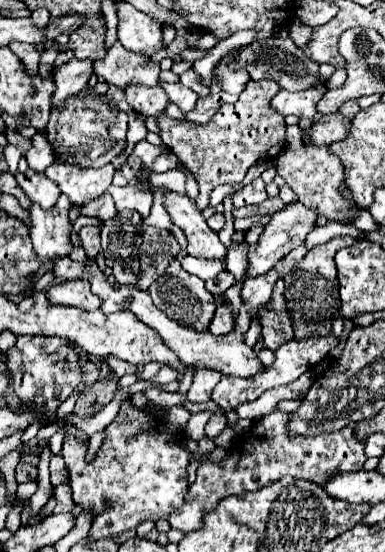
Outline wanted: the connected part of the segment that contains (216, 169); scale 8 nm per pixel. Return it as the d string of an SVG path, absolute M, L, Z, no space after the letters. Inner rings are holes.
M251 80L239 94L239 100L235 104L221 104L207 124L173 120L165 112L157 116L163 144L183 164L187 164L187 168L199 180L199 198L195 200L199 210L207 208L211 188L217 184L241 182L253 164L275 158L285 148L285 118L277 114L277 110L273 110L269 104L277 90L279 86L273 80Z

